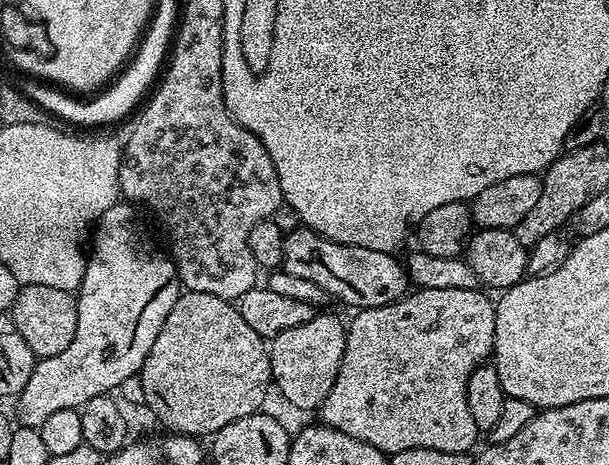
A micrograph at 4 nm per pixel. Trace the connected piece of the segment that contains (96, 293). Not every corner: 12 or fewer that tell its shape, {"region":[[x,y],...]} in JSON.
{"region":[[132,203],[100,216],[77,332],[36,361],[18,425],[142,370],[181,287]]}

